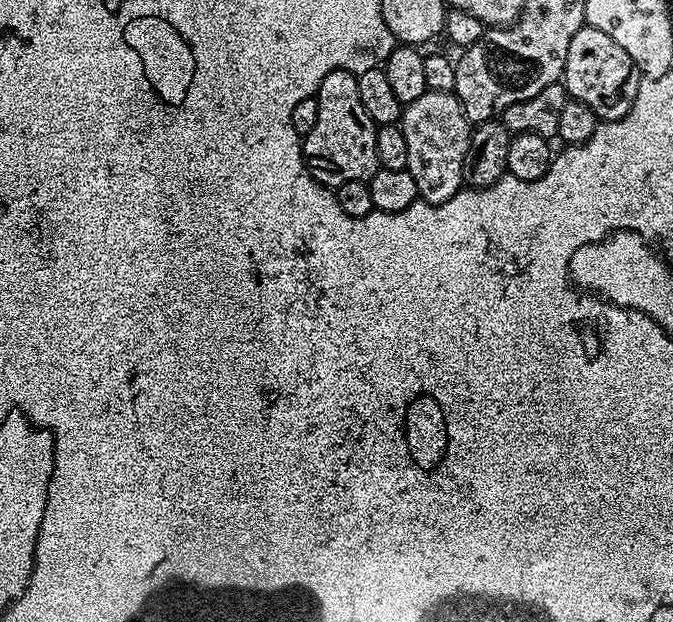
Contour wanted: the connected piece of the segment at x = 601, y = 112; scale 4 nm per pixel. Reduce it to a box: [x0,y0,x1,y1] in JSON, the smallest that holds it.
[562,26,642,122]

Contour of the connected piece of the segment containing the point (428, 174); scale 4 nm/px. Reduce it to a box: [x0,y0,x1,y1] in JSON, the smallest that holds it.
[398,92,470,204]

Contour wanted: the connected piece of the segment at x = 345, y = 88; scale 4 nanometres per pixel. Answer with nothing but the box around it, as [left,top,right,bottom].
[302,70,380,190]

